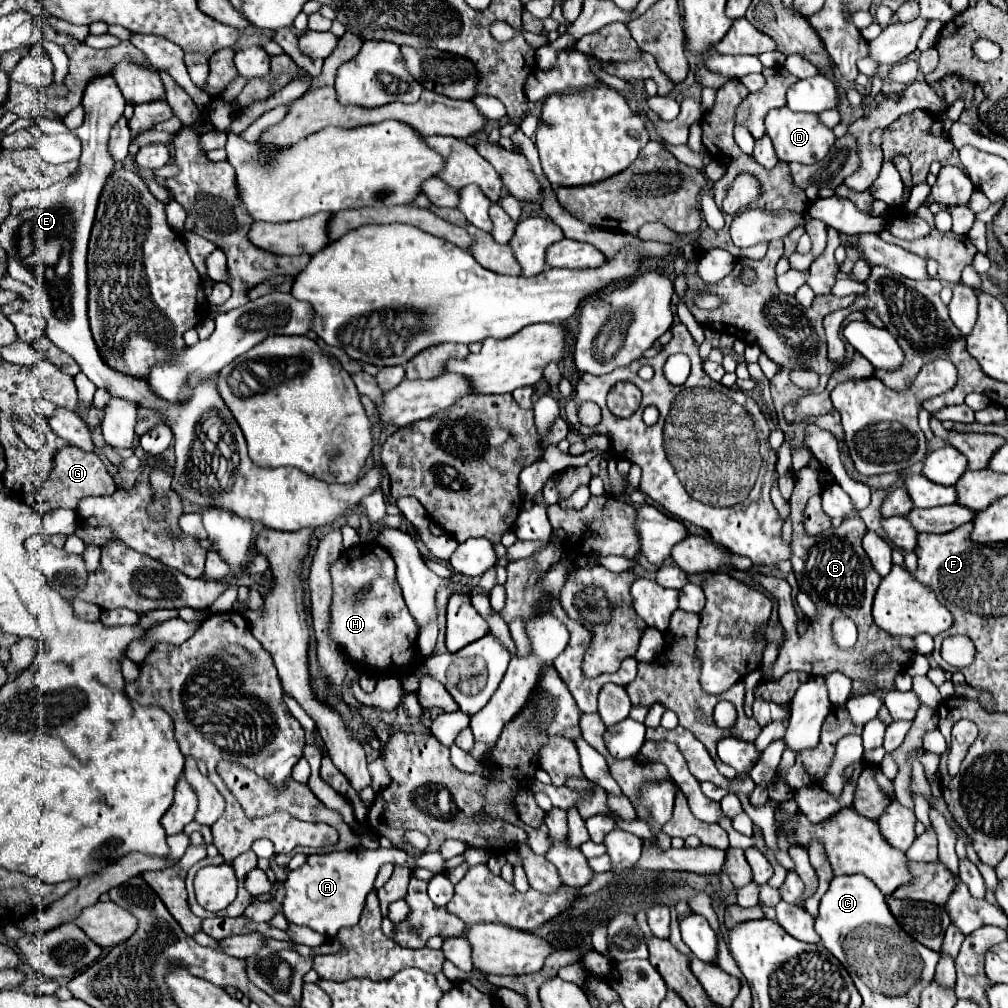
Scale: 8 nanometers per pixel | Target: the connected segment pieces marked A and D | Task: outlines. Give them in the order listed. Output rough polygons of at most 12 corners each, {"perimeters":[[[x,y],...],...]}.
{"perimeters":[[[438,852],[312,854],[280,912],[326,938],[360,920],[382,864],[438,874]],[[786,106],[766,114],[782,162],[814,164],[836,136],[816,114]]]}

